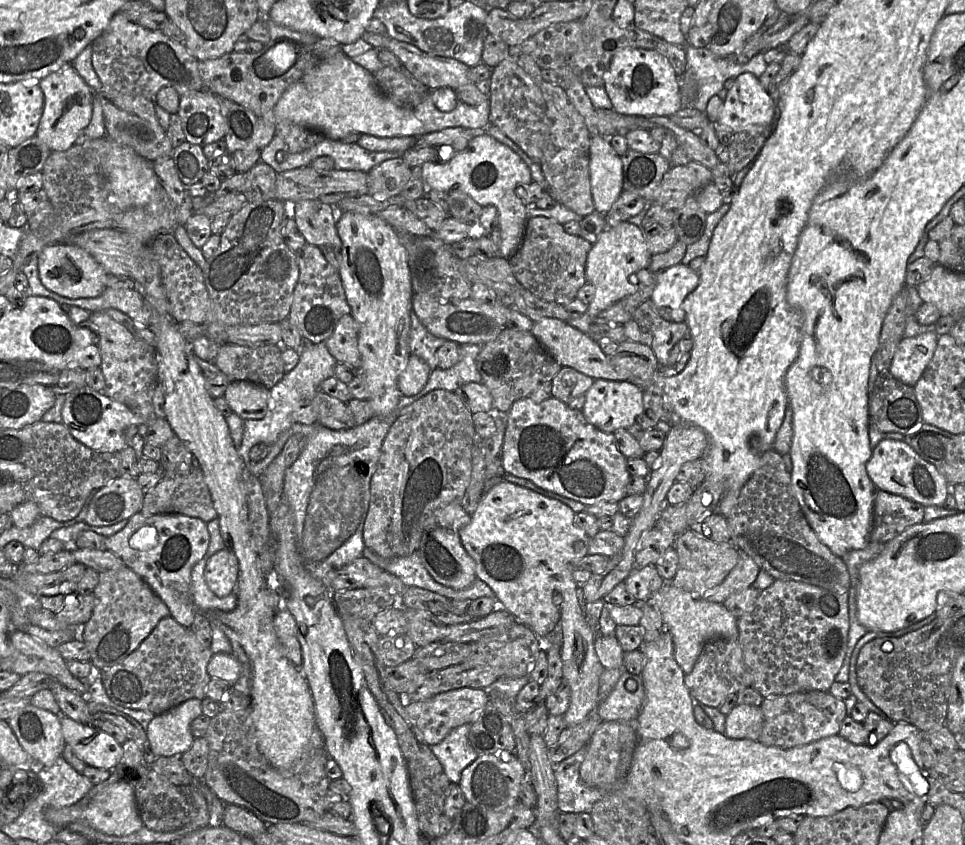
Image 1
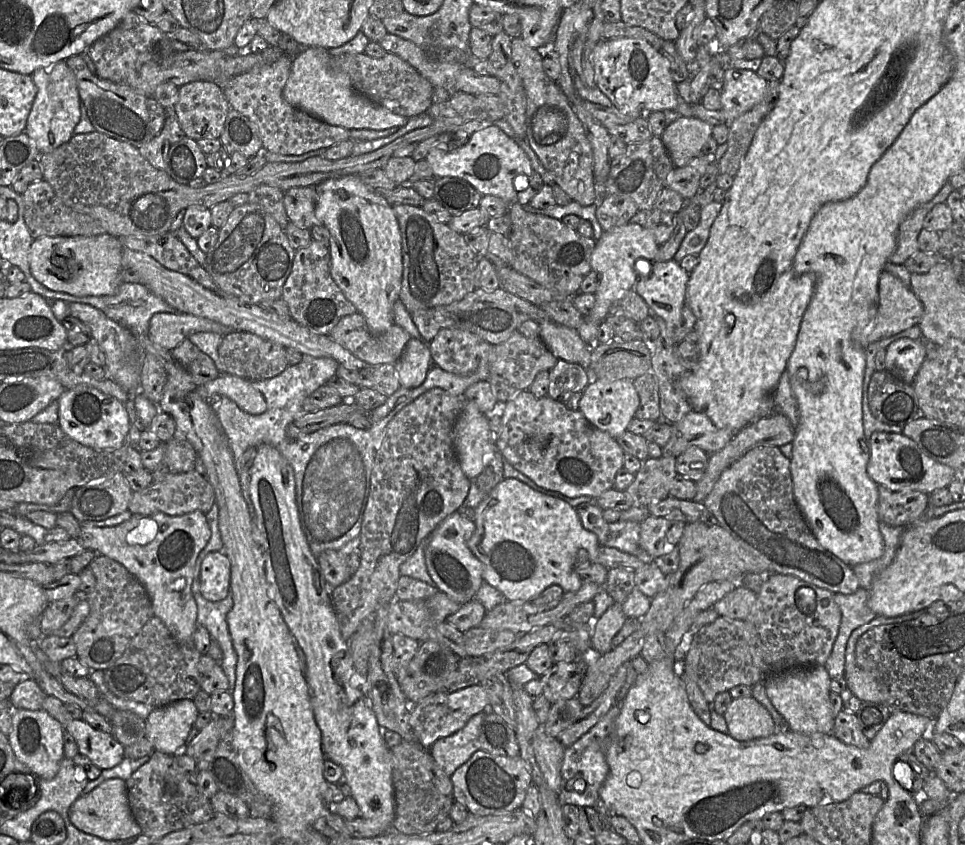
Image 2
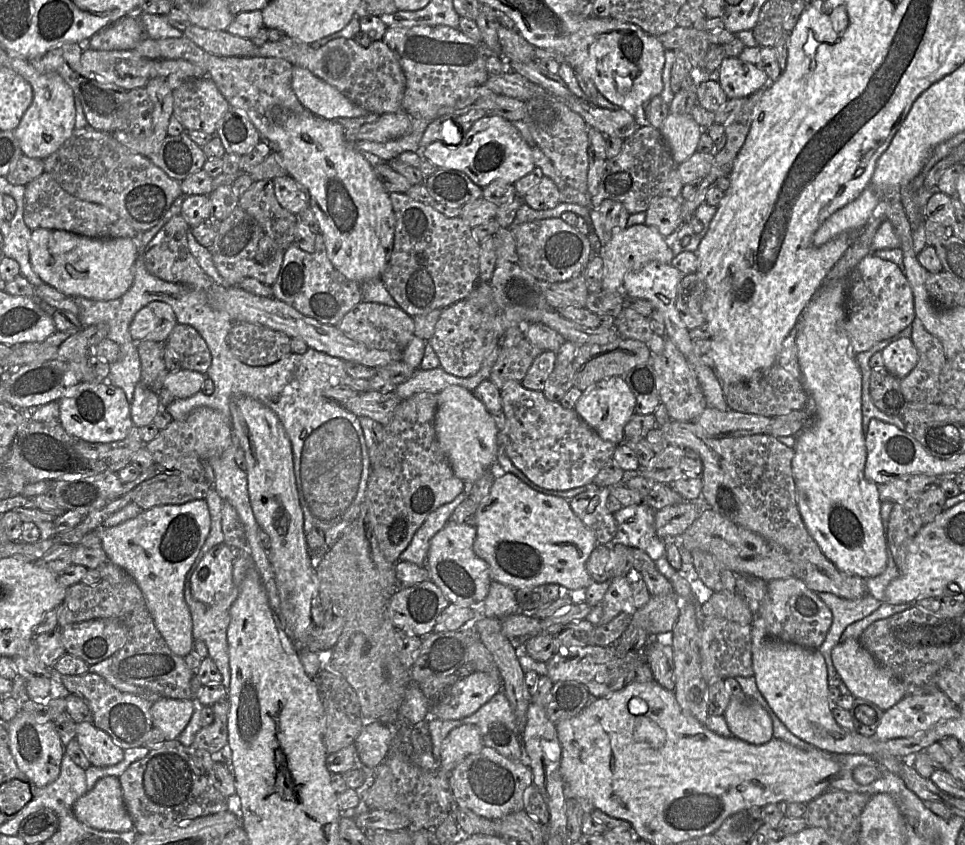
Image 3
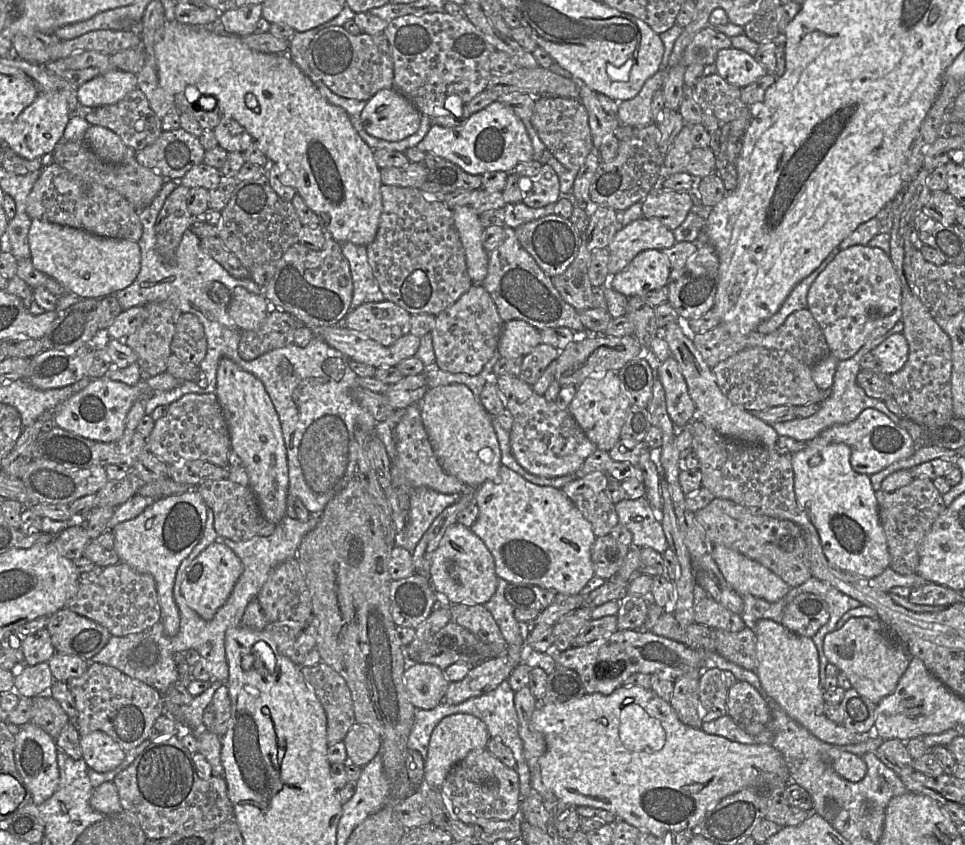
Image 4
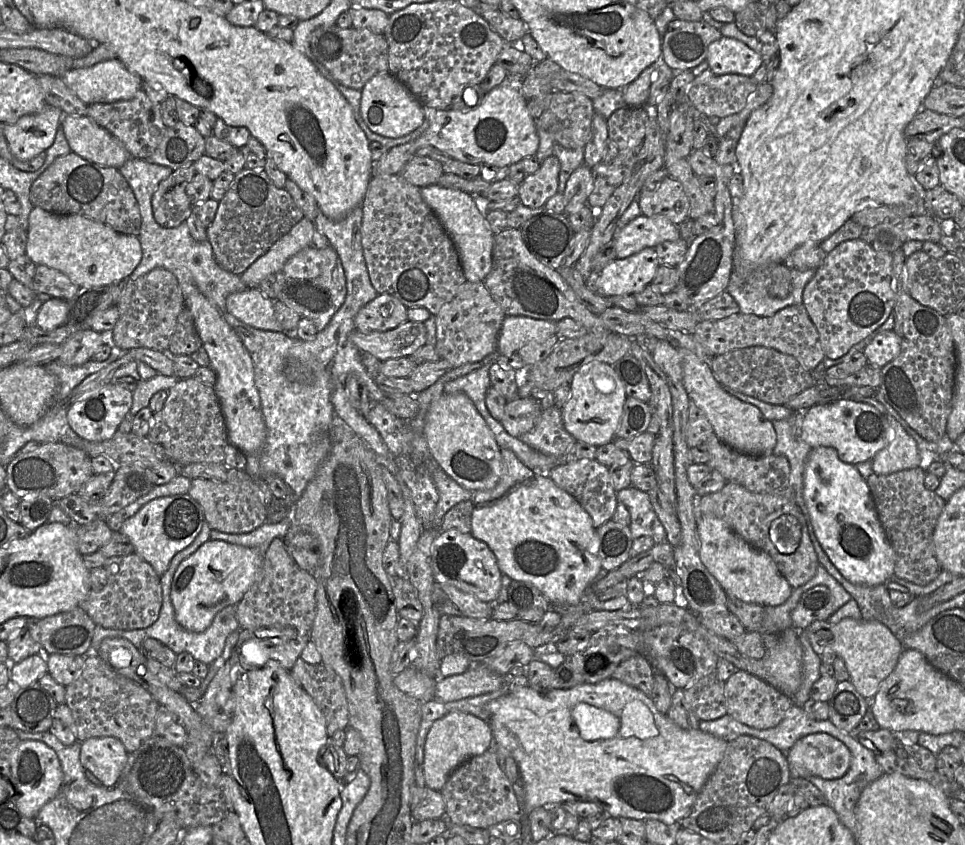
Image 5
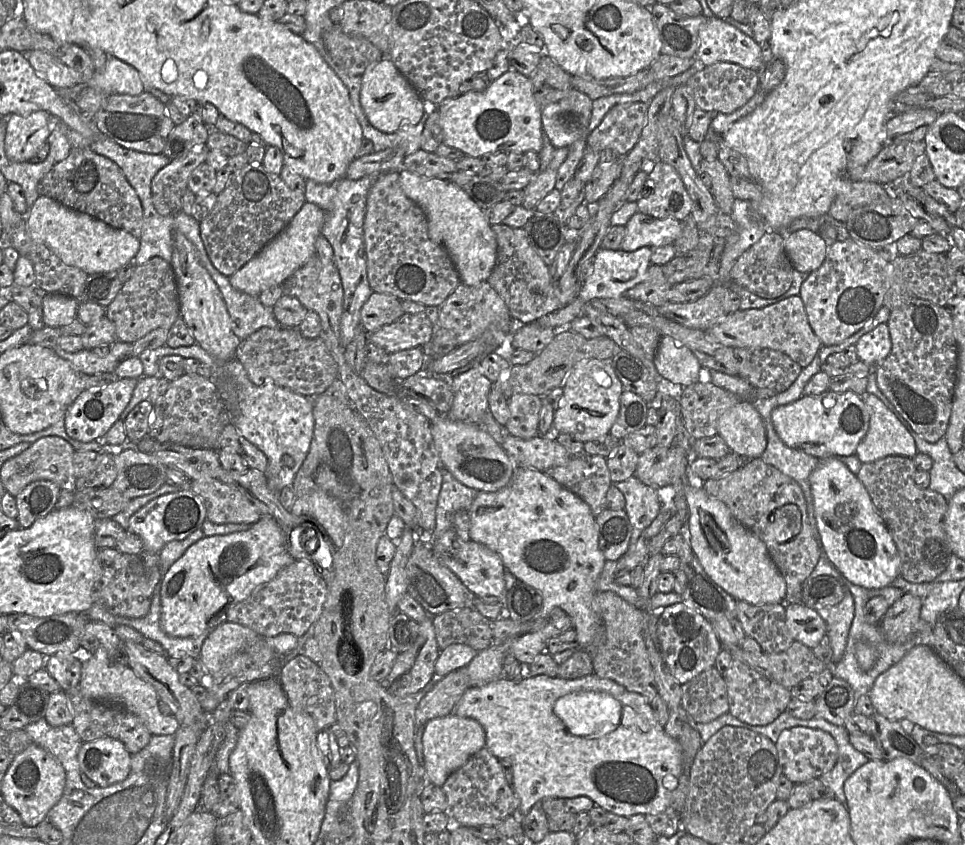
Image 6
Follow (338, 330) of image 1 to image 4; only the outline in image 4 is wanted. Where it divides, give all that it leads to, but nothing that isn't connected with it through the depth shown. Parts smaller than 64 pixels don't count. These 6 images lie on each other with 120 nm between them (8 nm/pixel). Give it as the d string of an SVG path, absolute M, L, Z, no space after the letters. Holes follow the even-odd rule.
M391 301L369 302L350 310L340 326L390 346L410 333L410 316L408 311Z

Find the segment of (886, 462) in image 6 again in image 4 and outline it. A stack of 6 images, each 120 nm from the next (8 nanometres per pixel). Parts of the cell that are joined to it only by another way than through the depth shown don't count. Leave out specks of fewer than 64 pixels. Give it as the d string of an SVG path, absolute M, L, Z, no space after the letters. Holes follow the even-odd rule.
M914 478L908 485L893 492L879 490L875 494L890 555L889 567L900 575L917 573L919 548L935 520L947 508L942 494L928 478Z

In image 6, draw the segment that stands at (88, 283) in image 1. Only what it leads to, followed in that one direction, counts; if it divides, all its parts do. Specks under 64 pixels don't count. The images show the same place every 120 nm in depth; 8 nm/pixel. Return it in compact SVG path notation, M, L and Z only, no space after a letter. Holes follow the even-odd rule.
M39 196L30 208L27 229L32 239L47 246L65 264L79 268L88 275L118 272L133 261L140 247L140 240L129 232L113 228L46 196Z

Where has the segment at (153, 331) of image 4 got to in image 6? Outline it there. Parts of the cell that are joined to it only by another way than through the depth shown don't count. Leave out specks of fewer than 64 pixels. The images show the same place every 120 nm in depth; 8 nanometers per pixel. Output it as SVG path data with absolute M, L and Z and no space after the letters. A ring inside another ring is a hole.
M153 257L145 264L137 266L129 280L106 308L106 316L115 325L117 341L135 343L149 332L164 328L170 330L180 316L180 304L175 273L170 265L160 257Z

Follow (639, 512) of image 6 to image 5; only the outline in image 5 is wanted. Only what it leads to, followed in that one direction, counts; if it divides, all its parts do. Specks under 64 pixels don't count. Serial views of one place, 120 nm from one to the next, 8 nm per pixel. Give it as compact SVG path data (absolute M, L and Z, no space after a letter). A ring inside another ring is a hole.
M629 486L617 492L617 501L630 513L632 539L650 536L655 544L667 542L666 532L658 519L647 492Z

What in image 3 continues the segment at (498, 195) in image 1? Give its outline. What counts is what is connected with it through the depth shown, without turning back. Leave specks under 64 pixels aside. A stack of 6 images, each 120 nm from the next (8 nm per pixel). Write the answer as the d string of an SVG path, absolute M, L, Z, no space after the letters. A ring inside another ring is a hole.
M488 114L477 120L468 131L461 134L455 144L442 140L432 142L422 149L422 156L438 168L465 173L481 188L495 180L515 184L536 167L531 149L517 128L512 122L495 114Z

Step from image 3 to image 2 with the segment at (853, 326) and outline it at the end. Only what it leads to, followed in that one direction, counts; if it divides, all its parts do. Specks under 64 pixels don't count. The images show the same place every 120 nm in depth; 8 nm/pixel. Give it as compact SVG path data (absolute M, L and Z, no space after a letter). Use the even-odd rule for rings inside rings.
M883 270L878 281L876 312L866 328L866 345L918 325L923 313L923 304L911 288Z

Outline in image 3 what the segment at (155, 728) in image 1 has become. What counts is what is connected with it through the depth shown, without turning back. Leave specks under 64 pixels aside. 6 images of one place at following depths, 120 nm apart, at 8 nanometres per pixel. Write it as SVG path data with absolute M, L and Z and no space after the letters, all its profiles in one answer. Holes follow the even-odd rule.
M158 698L151 706L153 727L163 732L166 741L177 740L197 707L194 700Z

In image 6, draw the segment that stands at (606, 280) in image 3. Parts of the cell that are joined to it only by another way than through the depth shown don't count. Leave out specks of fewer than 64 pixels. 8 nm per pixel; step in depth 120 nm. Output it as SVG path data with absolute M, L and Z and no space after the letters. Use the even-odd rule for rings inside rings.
M637 211L625 226L620 249L633 252L641 247L673 244L681 235L681 221L674 218L655 218Z

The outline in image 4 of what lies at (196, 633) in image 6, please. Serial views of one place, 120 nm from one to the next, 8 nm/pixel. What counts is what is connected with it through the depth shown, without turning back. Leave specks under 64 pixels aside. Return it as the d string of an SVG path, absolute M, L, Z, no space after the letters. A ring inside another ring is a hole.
M213 542L203 550L185 572L181 593L187 605L202 619L211 620L226 603L243 572L239 557L224 543Z

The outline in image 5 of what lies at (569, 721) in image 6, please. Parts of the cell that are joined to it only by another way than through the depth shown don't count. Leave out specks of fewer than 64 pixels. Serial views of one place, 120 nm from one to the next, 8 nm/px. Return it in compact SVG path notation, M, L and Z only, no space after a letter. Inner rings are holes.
M578 703L571 714L584 740L609 739L617 733L618 718L606 710L587 703Z

